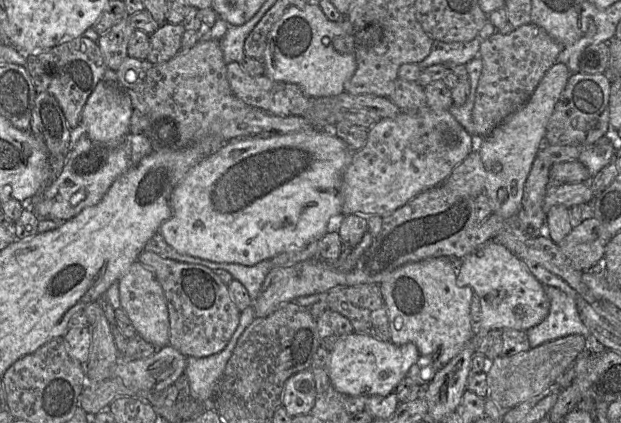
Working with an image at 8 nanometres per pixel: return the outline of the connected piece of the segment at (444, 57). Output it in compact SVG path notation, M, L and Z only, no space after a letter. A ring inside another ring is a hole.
M475 37L469 42L445 43L433 42L430 54L421 62L417 63L421 69L444 64L451 69L461 80L467 80L468 71L466 63L479 55L481 39Z

